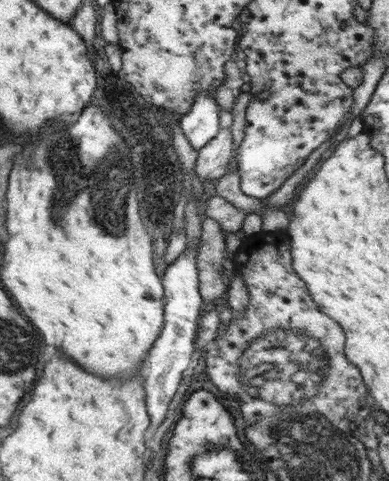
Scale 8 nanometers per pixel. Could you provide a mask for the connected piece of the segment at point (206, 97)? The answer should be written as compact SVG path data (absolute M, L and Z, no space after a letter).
M202 93L188 113L183 114L180 126L190 145L197 151L215 138L221 129L220 106L214 93Z

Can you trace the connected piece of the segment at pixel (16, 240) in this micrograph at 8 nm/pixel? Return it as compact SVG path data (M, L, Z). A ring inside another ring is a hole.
M90 103L85 113L74 124L58 124L50 122L42 134L38 134L38 142L34 142L32 152L24 147L16 156L13 162L12 170L9 172L8 190L6 191L6 228L8 228L8 242L6 250L2 256L2 282L6 282L6 290L14 294L14 302L22 306L22 312L42 330L42 336L46 338L46 344L62 348L66 356L70 356L78 366L86 366L92 374L106 376L110 378L112 374L116 376L136 376L141 374L140 362L147 360L148 350L151 350L156 338L162 328L162 308L164 304L160 302L164 298L162 282L160 277L154 272L154 262L152 262L152 239L148 234L147 228L143 225L140 218L140 205L136 200L136 182L132 176L130 166L130 156L128 156L128 144L122 140L122 136L112 128L108 122L104 110L100 106L94 106Z

